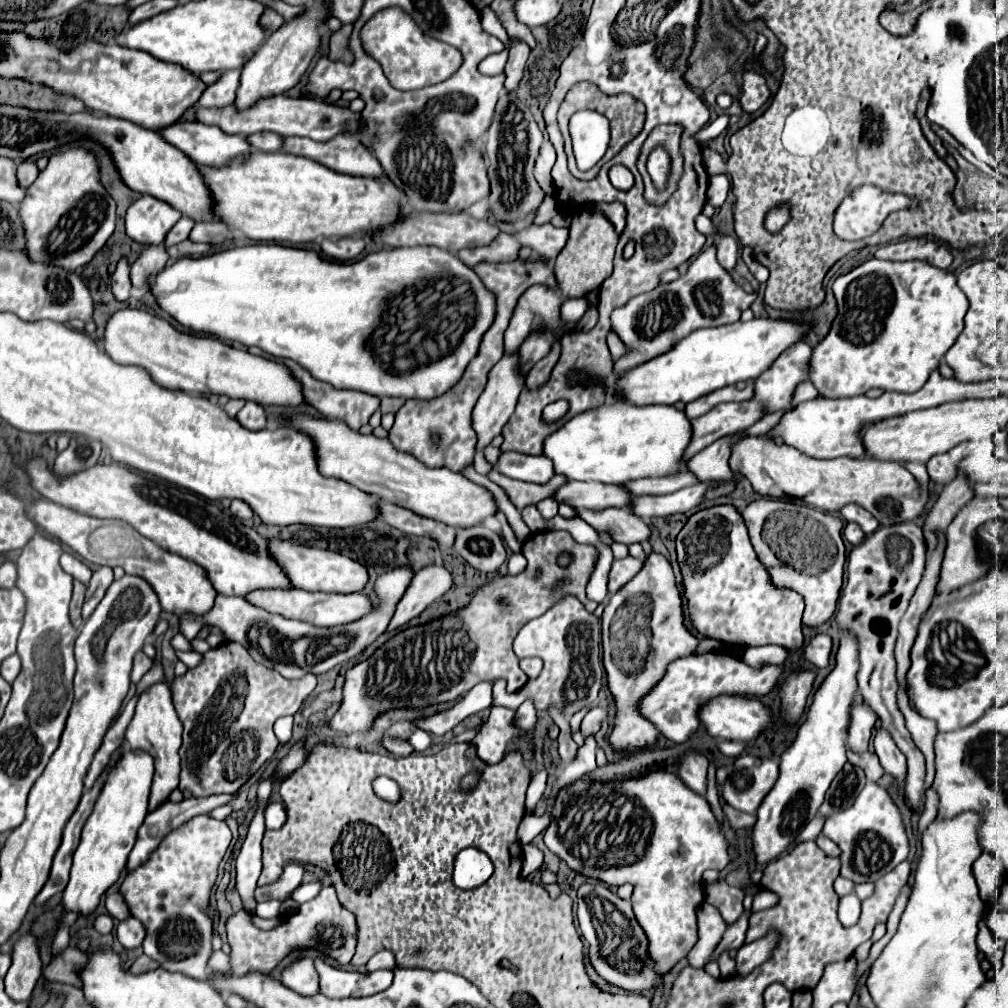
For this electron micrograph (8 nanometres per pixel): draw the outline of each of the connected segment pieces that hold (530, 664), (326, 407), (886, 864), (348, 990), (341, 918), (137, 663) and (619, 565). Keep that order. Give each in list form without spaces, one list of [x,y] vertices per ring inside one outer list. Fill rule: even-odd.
[[[528,657],[528,659],[522,659],[522,661],[520,661],[520,667],[522,667],[528,679],[534,679],[534,677],[536,677],[535,669],[542,669],[542,661],[536,659],[536,657]]]
[[[324,381],[314,383],[314,389],[306,389],[304,397],[324,417],[340,419],[352,429],[360,429],[362,425],[366,425],[370,415],[380,405],[380,399],[374,395],[360,391],[340,391]]]
[[[868,783],[860,791],[852,807],[828,817],[822,833],[842,849],[840,875],[854,883],[874,883],[878,877],[882,877],[884,873],[892,871],[898,863],[902,863],[910,853],[908,835],[904,829],[900,809],[886,793],[886,789],[878,783]]]
[[[316,961],[320,973],[320,993],[326,997],[368,997],[376,995],[392,985],[392,971],[374,971],[374,973],[356,973],[336,969],[324,961]]]
[[[333,886],[324,887],[324,895],[318,895],[314,901],[304,903],[294,913],[280,919],[280,923],[270,929],[258,929],[252,921],[252,913],[246,913],[240,909],[226,921],[226,933],[228,943],[232,947],[230,959],[232,959],[232,971],[234,975],[248,975],[248,973],[262,973],[270,975],[280,961],[284,961],[288,955],[298,951],[316,951],[318,955],[334,959],[338,965],[348,965],[354,951],[356,951],[356,917],[340,905]]]
[[[142,651],[134,657],[134,669],[132,669],[132,683],[136,685],[152,667],[152,659],[148,659]]]
[[[632,555],[614,561],[610,569],[610,595],[616,593],[622,585],[626,585],[642,567],[644,567],[644,561]]]

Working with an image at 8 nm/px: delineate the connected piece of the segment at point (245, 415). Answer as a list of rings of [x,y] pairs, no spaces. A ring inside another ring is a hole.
[[[248,401],[240,409],[240,413],[236,415],[236,419],[238,419],[238,423],[242,427],[252,429],[252,431],[258,431],[258,429],[266,427],[266,411],[264,411],[264,407],[260,407],[258,403],[252,403],[252,401]]]

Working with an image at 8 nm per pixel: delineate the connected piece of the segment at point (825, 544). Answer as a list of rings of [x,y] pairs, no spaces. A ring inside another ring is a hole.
[[[758,499],[744,509],[742,517],[750,529],[750,541],[758,553],[758,559],[768,569],[772,583],[782,589],[792,589],[806,599],[803,625],[810,629],[824,625],[836,613],[842,589],[846,563],[842,519],[814,507],[804,507],[796,501],[778,499]]]

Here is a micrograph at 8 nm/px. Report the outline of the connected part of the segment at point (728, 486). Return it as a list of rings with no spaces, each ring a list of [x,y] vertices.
[[[748,427],[746,431],[738,431],[734,435],[728,435],[728,437],[722,437],[718,441],[714,441],[712,445],[708,445],[706,449],[702,449],[700,453],[696,453],[690,461],[688,461],[688,469],[692,473],[696,473],[696,477],[700,481],[720,481],[722,485],[716,489],[716,491],[710,491],[708,493],[708,499],[714,499],[714,497],[720,497],[720,495],[726,495],[734,489],[734,483],[732,483],[732,471],[728,467],[728,457],[732,453],[732,445],[736,445],[736,441],[740,437],[750,437],[750,435],[756,435],[756,437],[762,437],[766,435],[768,431],[762,431],[762,429],[754,429],[754,427]]]

